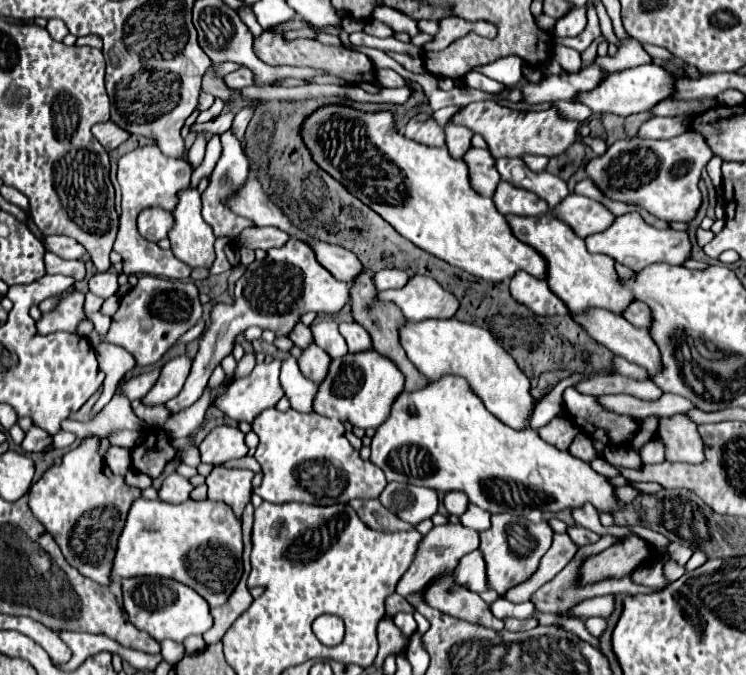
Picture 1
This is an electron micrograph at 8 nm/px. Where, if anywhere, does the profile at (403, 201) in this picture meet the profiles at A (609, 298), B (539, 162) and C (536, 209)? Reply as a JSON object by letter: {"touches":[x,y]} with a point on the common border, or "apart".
{"A":{"touches":[527,245]},"B":"apart","C":{"touches":[496,207]}}

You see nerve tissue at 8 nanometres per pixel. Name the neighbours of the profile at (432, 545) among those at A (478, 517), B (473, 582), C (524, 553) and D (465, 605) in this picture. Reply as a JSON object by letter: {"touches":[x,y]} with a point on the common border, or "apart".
{"A":{"touches":[469,527]},"B":{"touches":[461,558]},"C":{"touches":[478,540]},"D":{"touches":[444,576]}}

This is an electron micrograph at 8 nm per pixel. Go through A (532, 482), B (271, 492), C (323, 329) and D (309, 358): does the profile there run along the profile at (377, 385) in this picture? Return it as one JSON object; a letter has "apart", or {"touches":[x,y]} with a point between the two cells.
{"A":{"touches":[390,409]},"B":{"touches":[328,417]},"C":{"touches":[339,358]},"D":{"touches":[326,372]}}

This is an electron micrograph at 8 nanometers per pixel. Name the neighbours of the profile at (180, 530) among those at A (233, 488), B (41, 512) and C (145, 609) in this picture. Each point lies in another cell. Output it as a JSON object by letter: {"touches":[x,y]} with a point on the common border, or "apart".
{"A":{"touches":[227,505]},"B":{"touches":[118,538]},"C":{"touches":[174,580]}}

